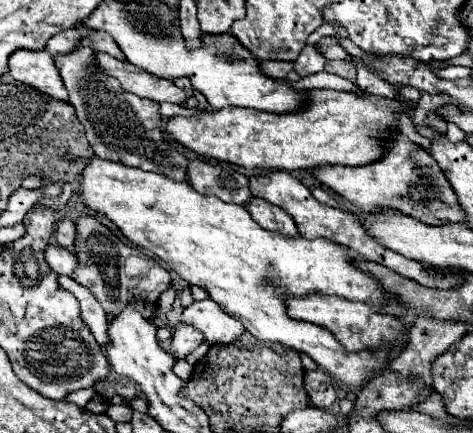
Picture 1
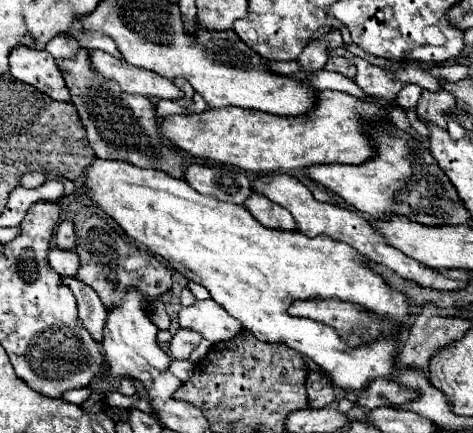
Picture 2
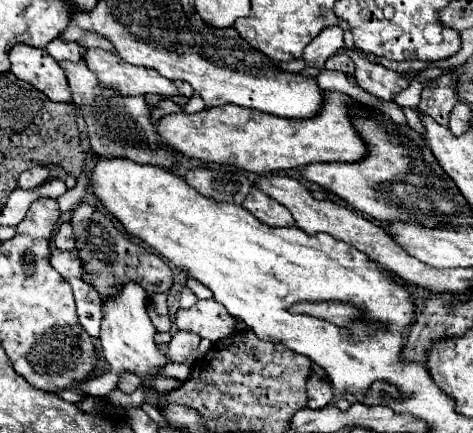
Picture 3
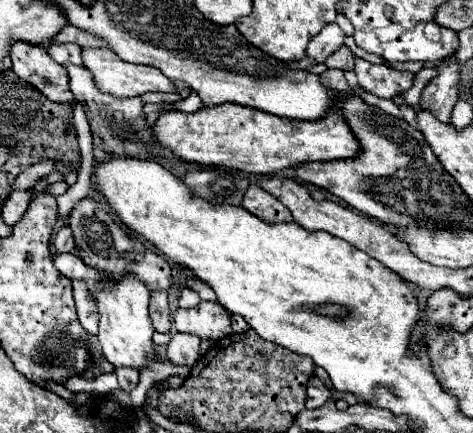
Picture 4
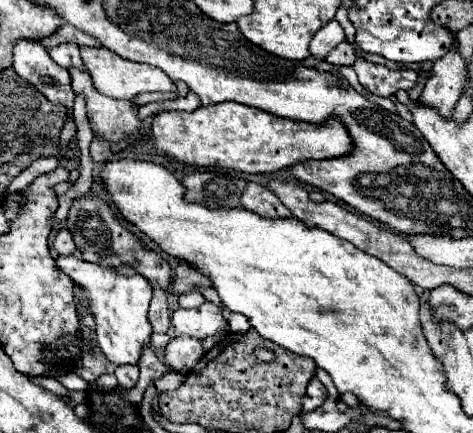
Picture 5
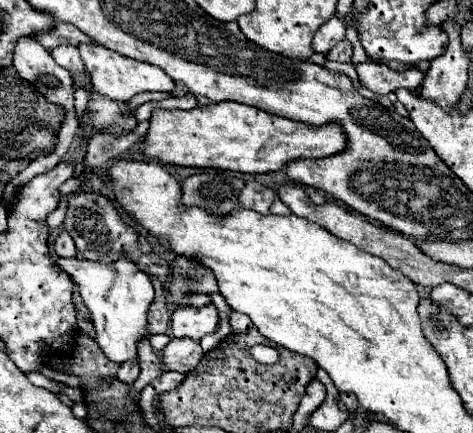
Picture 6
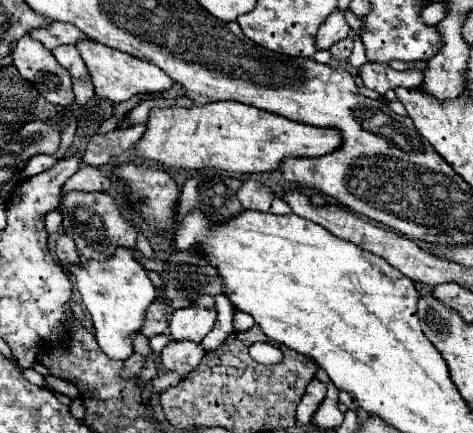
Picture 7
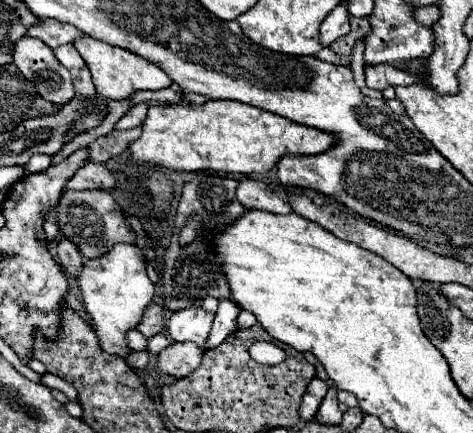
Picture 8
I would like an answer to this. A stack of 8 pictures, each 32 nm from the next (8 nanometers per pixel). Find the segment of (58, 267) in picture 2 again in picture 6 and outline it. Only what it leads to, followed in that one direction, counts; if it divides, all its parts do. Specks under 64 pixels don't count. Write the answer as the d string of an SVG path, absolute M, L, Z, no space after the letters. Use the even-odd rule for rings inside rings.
M120 256L112 264L78 264L78 260L56 262L76 282L78 292L86 308L90 310L96 330L96 342L102 348L102 352L110 360L120 364L136 358L136 342L140 338L146 338L146 312L150 302L154 300L154 286L148 274L144 274L128 256Z

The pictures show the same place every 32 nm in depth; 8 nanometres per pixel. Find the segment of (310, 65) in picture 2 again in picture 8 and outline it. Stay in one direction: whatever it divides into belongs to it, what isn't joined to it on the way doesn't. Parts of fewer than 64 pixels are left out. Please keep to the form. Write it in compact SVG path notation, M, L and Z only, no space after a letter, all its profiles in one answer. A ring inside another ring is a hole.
M340 2L322 22L320 26L320 40L324 46L330 46L336 38L344 36L350 32L350 20L348 20L348 4L350 2Z

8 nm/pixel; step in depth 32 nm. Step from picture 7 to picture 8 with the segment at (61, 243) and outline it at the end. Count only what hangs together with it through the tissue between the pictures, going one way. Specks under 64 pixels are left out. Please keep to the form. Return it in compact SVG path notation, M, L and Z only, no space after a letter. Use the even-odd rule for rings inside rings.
M68 238L60 240L60 244L58 244L58 258L60 258L60 264L66 270L66 274L76 280L80 276L84 264L82 264L82 256L80 256L78 248Z

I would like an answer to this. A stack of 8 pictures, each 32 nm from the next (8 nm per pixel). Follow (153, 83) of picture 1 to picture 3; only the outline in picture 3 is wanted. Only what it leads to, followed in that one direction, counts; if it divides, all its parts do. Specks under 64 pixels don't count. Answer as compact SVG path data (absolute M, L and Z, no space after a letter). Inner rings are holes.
M90 48L84 52L84 62L96 74L100 84L112 88L118 96L178 94L174 82L160 76L160 72L156 72L154 68L128 64L114 52Z

